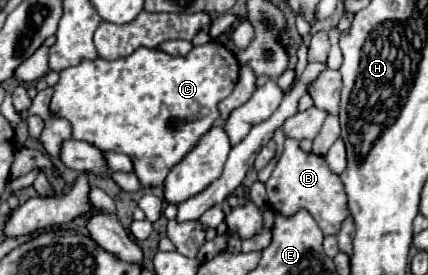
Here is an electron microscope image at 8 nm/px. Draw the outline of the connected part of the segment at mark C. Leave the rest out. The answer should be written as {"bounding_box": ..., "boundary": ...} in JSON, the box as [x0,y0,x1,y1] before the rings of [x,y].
{"bounding_box":[51,42,239,188],"boundary":[[[209,42],[203,46],[193,46],[187,56],[169,56],[167,52],[153,48],[137,48],[131,56],[117,60],[81,60],[77,66],[59,72],[59,82],[55,84],[55,94],[51,100],[51,114],[71,122],[73,138],[89,142],[99,150],[111,150],[127,154],[133,160],[137,178],[145,188],[163,186],[169,170],[197,144],[197,140],[219,120],[217,104],[227,98],[239,76],[239,62],[219,42]]]}

